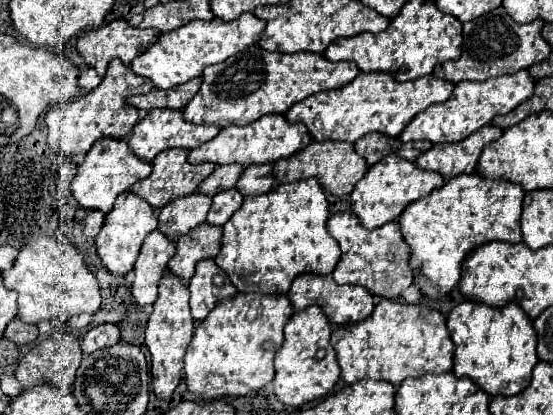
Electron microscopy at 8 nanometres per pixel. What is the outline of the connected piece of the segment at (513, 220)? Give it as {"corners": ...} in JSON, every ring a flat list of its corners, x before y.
{"corners":[[477,173,471,175,457,175,455,179,449,179,445,187,439,191,433,191,427,195,427,199,419,199,419,203,411,203,407,211,403,211,399,219,399,227,403,233,403,241,411,249,409,267,414,271,415,287,425,295,427,299,443,299,451,293,451,289,461,281,461,265,465,257,479,245,489,241,505,241,505,243,521,243,521,203,523,203,523,189,513,183,503,181,491,181,483,179]]}

